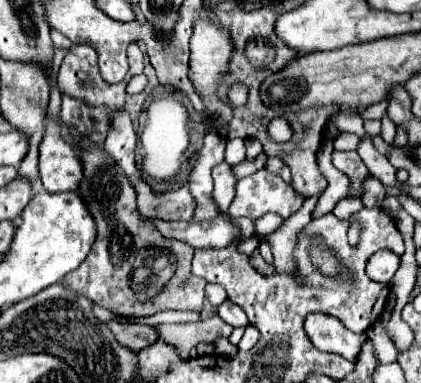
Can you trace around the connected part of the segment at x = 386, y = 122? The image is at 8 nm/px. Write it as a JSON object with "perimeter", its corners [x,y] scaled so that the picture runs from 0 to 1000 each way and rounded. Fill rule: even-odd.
{"perimeter":[[[914,303],[905,319],[910,319],[910,339],[905,339],[905,355],[910,355],[910,366],[914,366],[919,376],[933,376],[933,371],[938,371],[943,334],[938,334],[938,329],[933,329],[933,319],[924,313],[924,303]]]}

